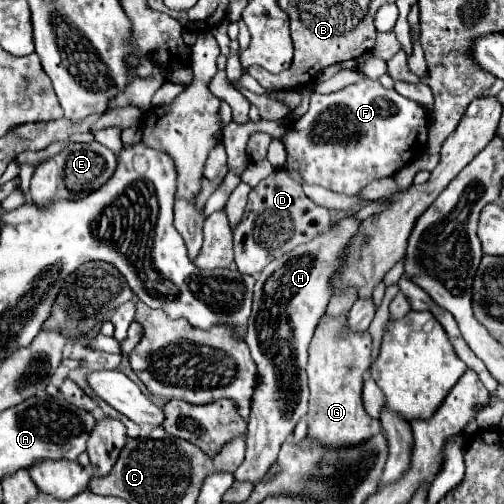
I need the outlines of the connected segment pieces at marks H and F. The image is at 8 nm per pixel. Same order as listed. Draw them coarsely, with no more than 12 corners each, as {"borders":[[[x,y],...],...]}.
{"borders":[[[358,230],[256,274],[244,340],[258,366],[246,458],[262,480],[308,412],[308,344]],[[362,80],[282,136],[306,184],[356,194],[428,140],[422,104]]]}

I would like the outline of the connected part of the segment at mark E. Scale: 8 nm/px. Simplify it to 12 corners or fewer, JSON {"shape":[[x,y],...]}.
{"shape":[[70,144],[36,166],[30,196],[82,200],[116,172],[106,146]]}

